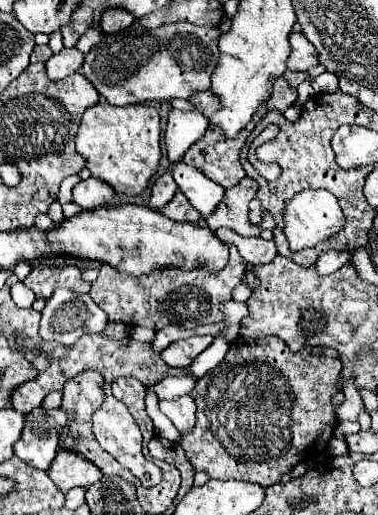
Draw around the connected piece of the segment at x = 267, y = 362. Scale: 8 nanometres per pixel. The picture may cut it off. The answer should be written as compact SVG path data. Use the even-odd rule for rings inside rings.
M243 339L231 343L223 363L197 381L191 397L197 403L197 423L189 433L183 433L179 445L183 447L195 471L205 471L211 479L241 479L269 487L281 481L281 475L293 469L307 455L319 453L327 447L335 429L335 411L331 397L341 361L331 357L315 357L307 351L291 353L281 339Z

